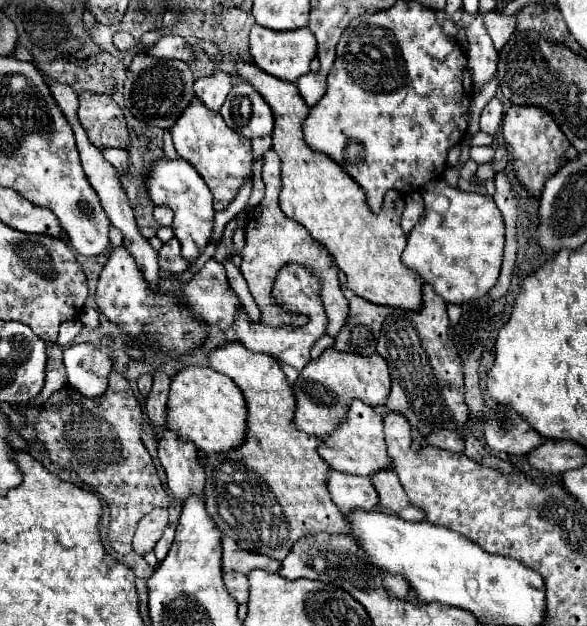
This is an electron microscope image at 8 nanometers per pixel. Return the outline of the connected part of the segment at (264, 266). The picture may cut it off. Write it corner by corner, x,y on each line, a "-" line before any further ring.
267,151
263,157
263,183
265,183
265,199
261,201
259,207
249,211
247,223
245,223
245,249
243,249
243,263
241,263
241,273
249,285
251,295
255,297
255,303
261,309
261,321
265,321
267,325
279,325
279,323
287,323
287,315
283,315
283,311
279,311
275,307
275,301
271,299
271,281
275,279
277,271
281,265
285,263
307,263
307,267
311,267
315,271
315,275
319,275
323,289
321,289
321,299
329,317
329,325
327,325
327,335
335,337
339,333
339,329
343,327
343,323
347,321
349,315
349,303
343,297
339,279
337,279
337,267
333,265
333,261
329,259
329,255
325,251
319,249
319,243
315,243
315,239
311,237
311,233
285,217
285,213
279,209
279,157
273,151

